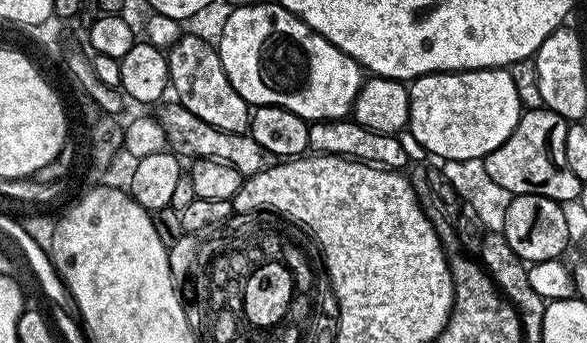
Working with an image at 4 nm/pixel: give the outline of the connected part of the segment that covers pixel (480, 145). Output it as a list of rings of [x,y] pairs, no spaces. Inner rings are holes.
[[[507,68],[502,69],[464,69],[461,73],[427,73],[424,77],[418,77],[408,85],[408,98],[410,99],[410,115],[408,116],[407,130],[417,139],[418,143],[425,148],[428,155],[436,156],[440,161],[449,161],[450,159],[482,159],[490,151],[502,147],[506,139],[514,131],[514,127],[520,122],[522,106],[518,99],[518,90],[514,88],[514,79],[510,79]]]

